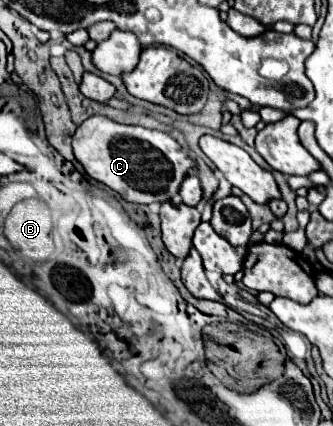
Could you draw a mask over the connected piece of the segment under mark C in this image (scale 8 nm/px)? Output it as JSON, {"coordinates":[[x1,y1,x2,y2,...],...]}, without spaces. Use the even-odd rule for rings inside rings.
{"coordinates":[[106,116,84,120,72,136,72,146,76,160,90,178,106,184,126,202,134,204,172,200,178,194,182,180,196,168,196,162,172,136,142,126,122,126]]}

